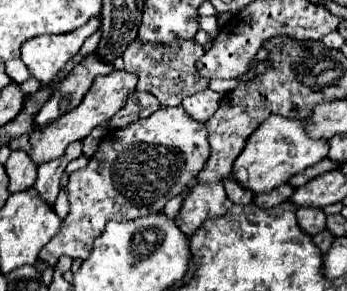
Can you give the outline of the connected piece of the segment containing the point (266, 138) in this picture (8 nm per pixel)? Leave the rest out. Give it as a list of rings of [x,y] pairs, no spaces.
[[[269,117],[247,141],[245,149],[233,163],[233,179],[257,193],[269,193],[275,187],[283,185],[293,177],[295,173],[301,173],[303,169],[323,161],[327,157],[327,141],[313,141],[307,137],[303,129],[303,121],[291,121],[287,117]]]

